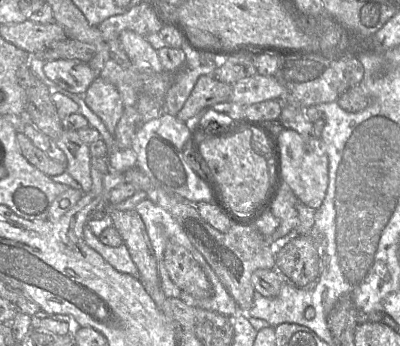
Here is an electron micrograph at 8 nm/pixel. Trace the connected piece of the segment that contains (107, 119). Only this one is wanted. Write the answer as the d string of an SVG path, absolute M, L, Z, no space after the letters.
M97 77L86 90L84 101L114 136L124 109L117 88L111 82Z

